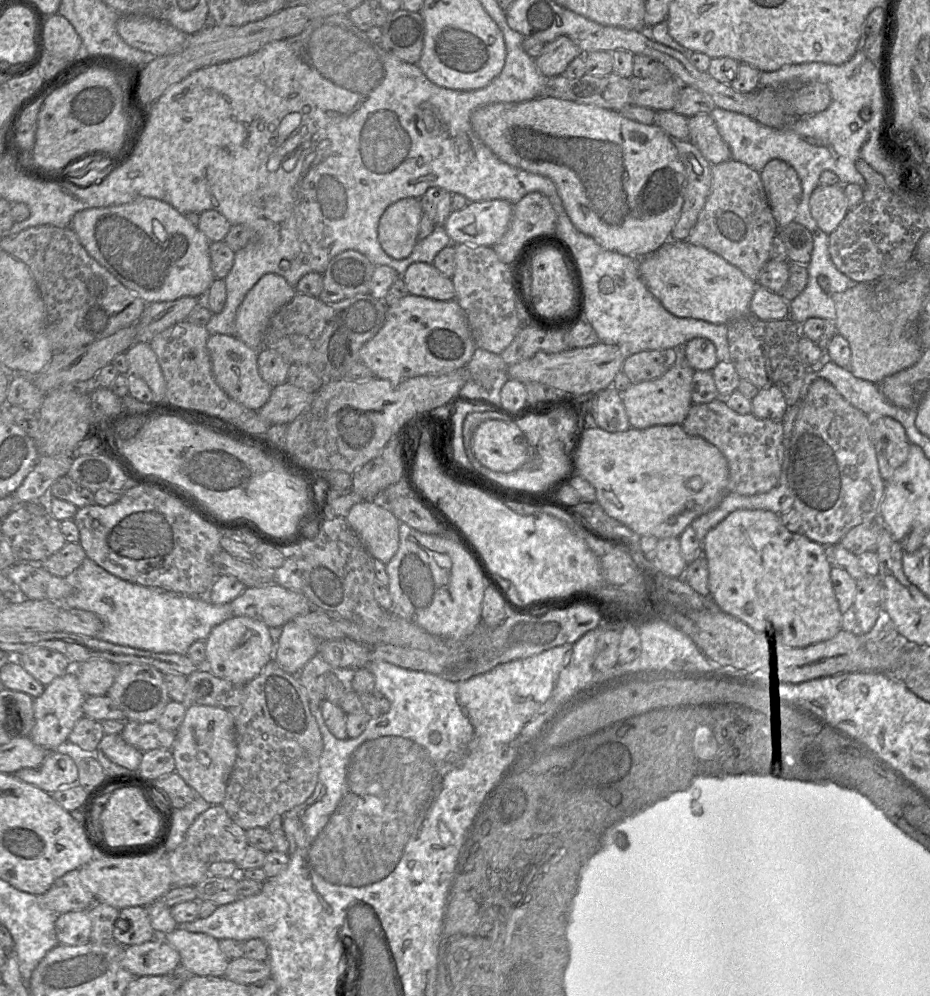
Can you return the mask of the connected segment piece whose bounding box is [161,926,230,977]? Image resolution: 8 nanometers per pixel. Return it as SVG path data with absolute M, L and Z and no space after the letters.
M181 926L161 937L179 953L180 964L190 970L193 975L224 976L230 960L221 950L219 940L208 934L189 932Z

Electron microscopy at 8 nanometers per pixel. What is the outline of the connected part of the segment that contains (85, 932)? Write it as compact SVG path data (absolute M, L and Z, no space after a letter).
M88 910L59 914L56 920L58 945L79 946L90 941L92 922Z

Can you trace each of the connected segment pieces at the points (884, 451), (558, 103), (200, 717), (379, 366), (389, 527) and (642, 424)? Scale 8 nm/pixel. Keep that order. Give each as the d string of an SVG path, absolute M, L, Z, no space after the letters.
M891 417L871 418L871 424L879 472L885 481L905 463L911 443L904 427Z
M541 96L523 102L494 103L482 106L471 114L471 124L479 139L504 163L549 178L556 186L562 206L572 224L583 234L593 238L604 249L619 254L643 258L671 239L671 232L684 202L686 169L679 158L672 138L655 124L645 125L624 117L616 110L576 103L552 96Z
M187 705L187 712L176 731L171 748L175 771L211 805L221 805L237 758L235 721L229 709L210 705Z
M408 294L387 307L384 325L362 346L359 357L375 378L402 381L452 372L466 365L474 350L465 314L455 299L439 301Z
M372 501L355 504L345 519L372 558L387 565L399 547L398 519Z
M683 347L678 349L674 365L661 377L631 384L622 393L622 401L631 428L645 429L655 425L674 425L684 422L692 403L692 382L695 370L688 364Z

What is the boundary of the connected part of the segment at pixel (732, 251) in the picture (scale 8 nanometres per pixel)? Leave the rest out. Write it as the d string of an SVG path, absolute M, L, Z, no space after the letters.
M733 159L712 165L711 172L710 193L686 241L720 255L747 277L757 281L763 266L771 259L772 241L778 232L760 174L745 163Z

